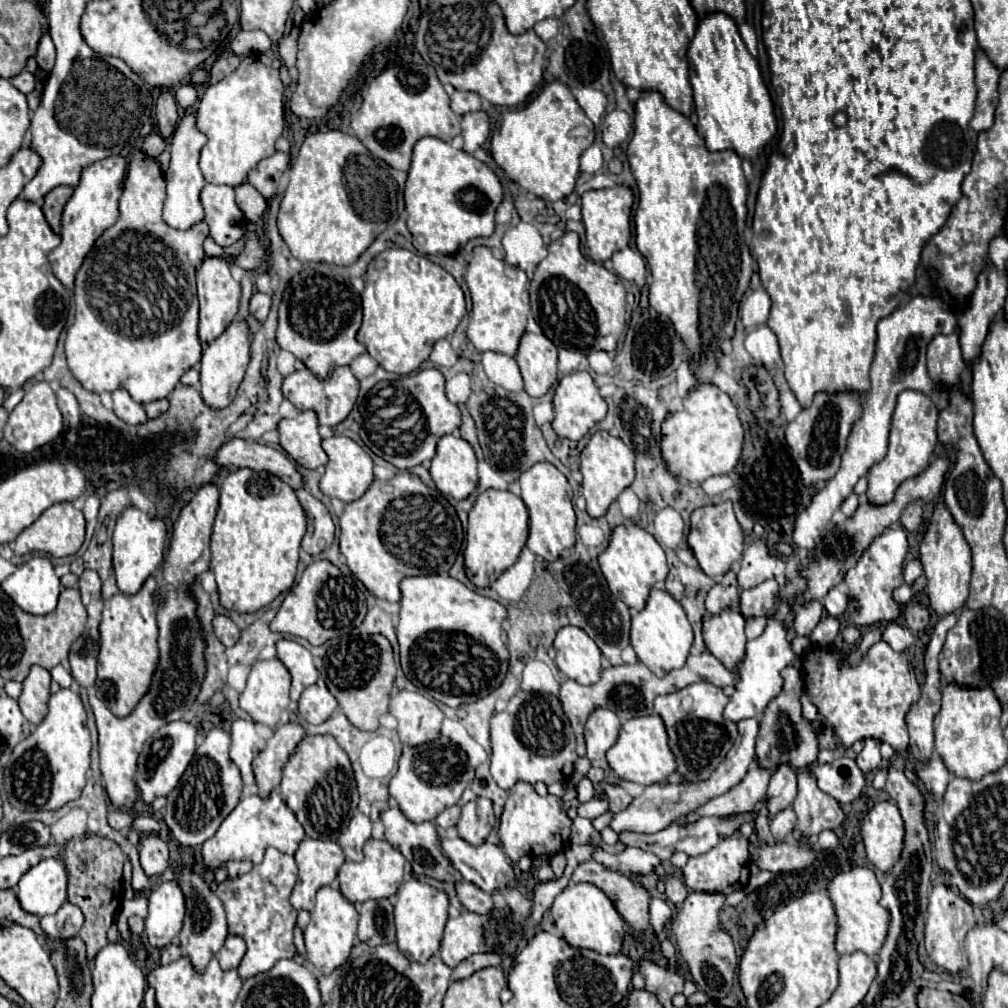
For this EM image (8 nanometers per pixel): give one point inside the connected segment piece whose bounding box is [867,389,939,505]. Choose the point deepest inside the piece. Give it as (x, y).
(912, 439)

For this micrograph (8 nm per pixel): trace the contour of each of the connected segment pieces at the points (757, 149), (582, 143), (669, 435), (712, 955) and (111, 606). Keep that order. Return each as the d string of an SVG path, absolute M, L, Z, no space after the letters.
M711 13L699 19L697 33L689 45L687 51L689 59L689 75L691 75L691 85L693 85L693 97L695 97L695 111L699 117L699 135L703 135L705 147L709 151L735 151L743 159L757 159L763 149L771 143L771 139L777 133L777 119L773 113L773 103L769 97L769 91L763 83L761 71L757 61L751 57L747 51L737 23L725 15L725 13Z
M553 81L527 107L501 115L501 125L491 137L491 155L517 185L543 201L559 201L571 195L579 175L579 159L593 139L593 121L583 113L569 87Z
M697 385L685 397L685 409L663 421L661 451L675 477L689 483L703 483L713 475L725 475L735 469L743 451L743 437L745 429L729 395L715 385Z
M689 893L679 907L677 919L673 919L673 933L677 937L681 959L687 963L697 987L707 993L711 1001L721 1001L731 993L737 971L737 955L733 949L733 941L719 927L719 911L723 905L723 893Z
M151 575L135 595L115 593L103 601L103 613L99 623L101 649L97 657L97 697L111 709L113 715L125 717L145 695L151 677L157 667L157 621L153 591L157 589L155 577Z

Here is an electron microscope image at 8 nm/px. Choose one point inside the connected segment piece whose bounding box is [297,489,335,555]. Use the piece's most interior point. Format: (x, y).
(321, 532)

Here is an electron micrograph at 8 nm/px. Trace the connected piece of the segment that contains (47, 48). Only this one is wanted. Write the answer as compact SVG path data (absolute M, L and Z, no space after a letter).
M43 33L41 35L41 41L39 41L39 47L37 47L35 59L37 59L37 63L39 63L39 67L43 71L51 71L53 69L53 63L55 63L55 45L53 45L49 33Z

